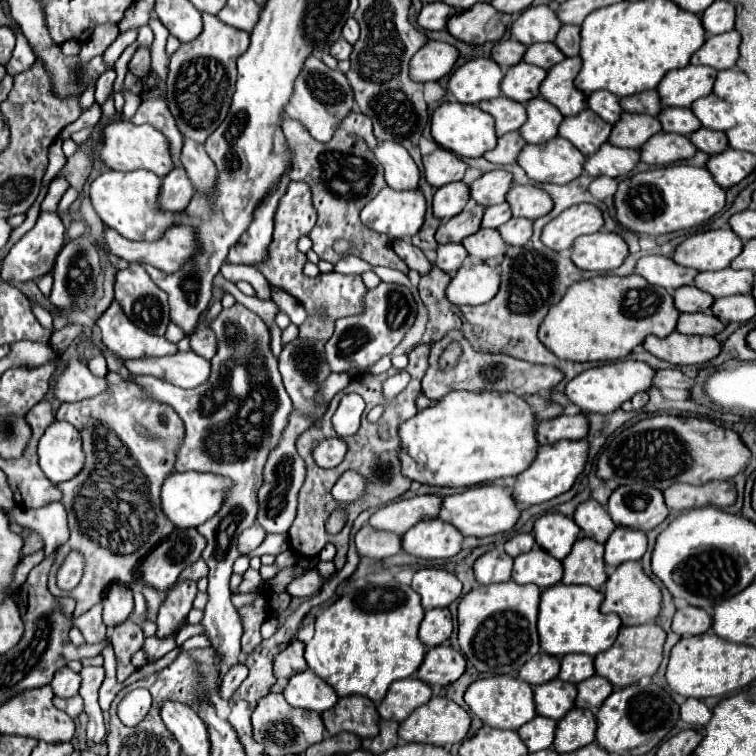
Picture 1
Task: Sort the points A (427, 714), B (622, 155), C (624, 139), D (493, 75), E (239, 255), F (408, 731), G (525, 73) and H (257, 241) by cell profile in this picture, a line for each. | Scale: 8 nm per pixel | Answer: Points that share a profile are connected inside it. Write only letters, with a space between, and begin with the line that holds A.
A F
B
C
D
E H
G

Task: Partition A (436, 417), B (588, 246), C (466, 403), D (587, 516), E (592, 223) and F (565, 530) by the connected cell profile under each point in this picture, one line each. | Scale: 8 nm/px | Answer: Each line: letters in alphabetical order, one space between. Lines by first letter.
A C
B
D
E
F

